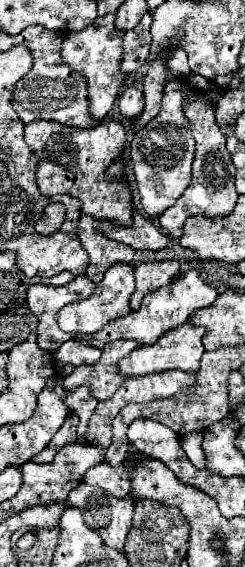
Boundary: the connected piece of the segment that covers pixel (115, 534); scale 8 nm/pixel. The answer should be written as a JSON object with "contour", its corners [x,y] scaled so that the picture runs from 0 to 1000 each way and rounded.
{"contour":[[[331,850],[306,864],[290,864],[273,882],[290,882],[290,892],[339,903],[355,928],[396,935],[437,963],[502,970],[559,885],[543,871],[461,878],[420,864],[388,864],[380,857]]]}

